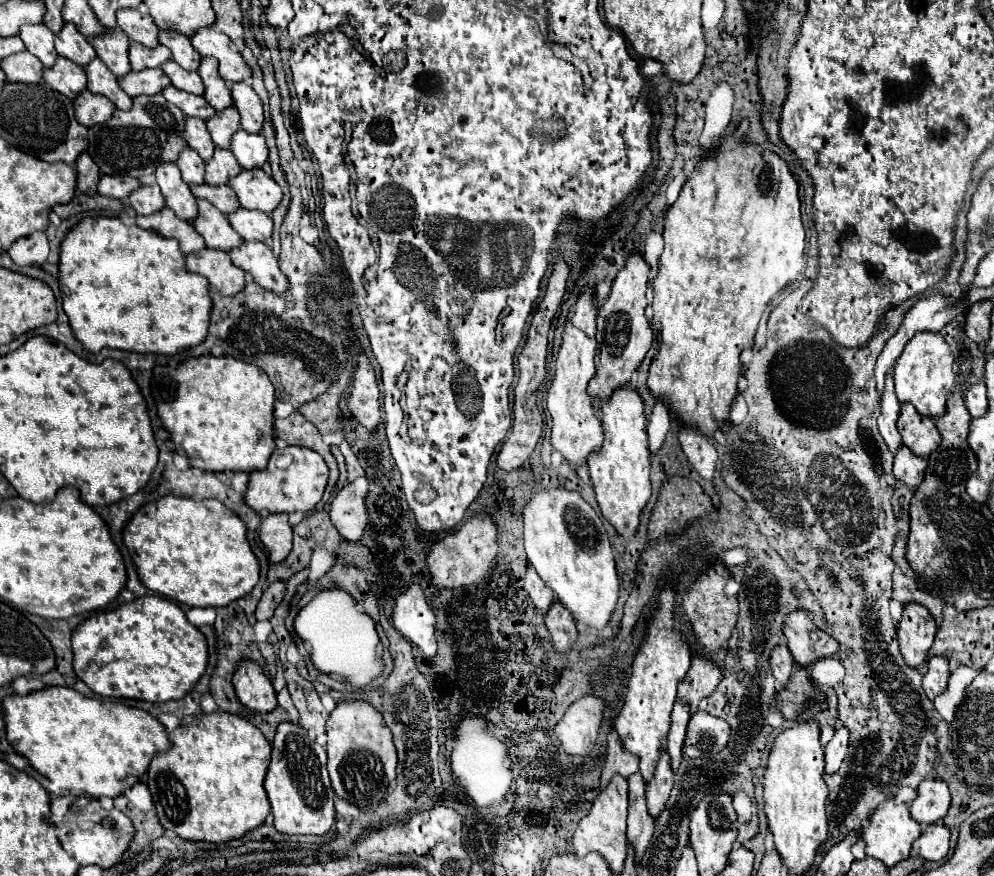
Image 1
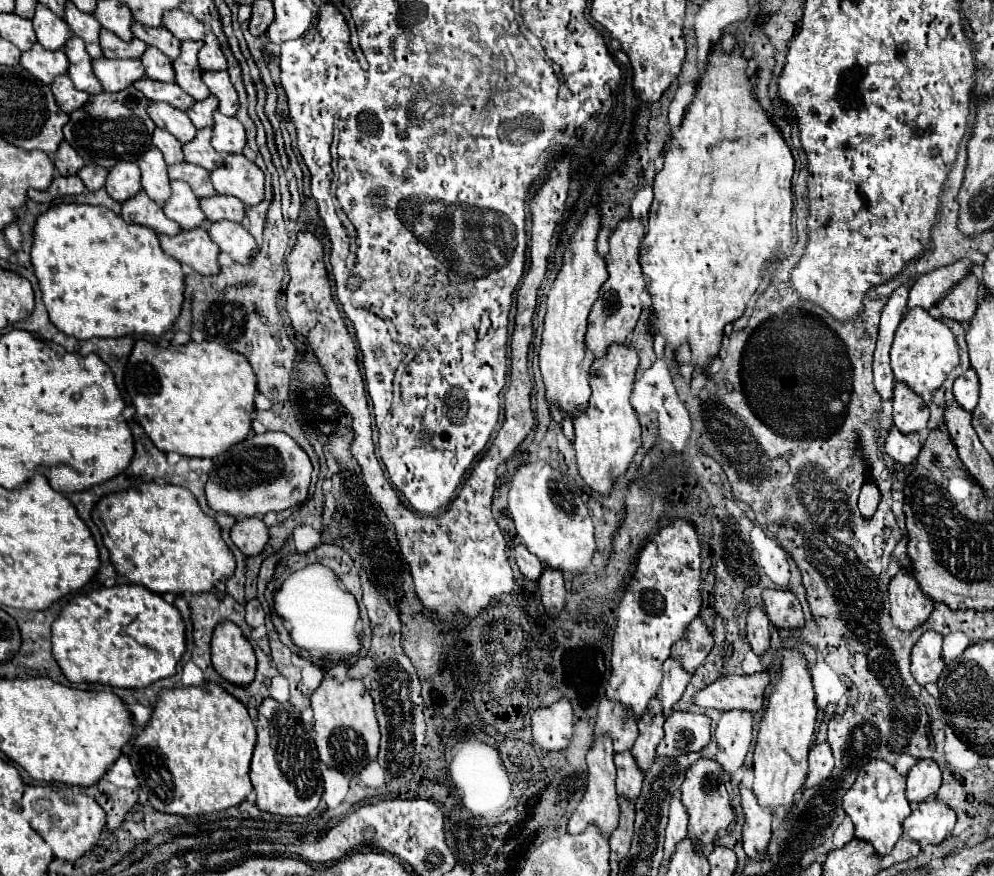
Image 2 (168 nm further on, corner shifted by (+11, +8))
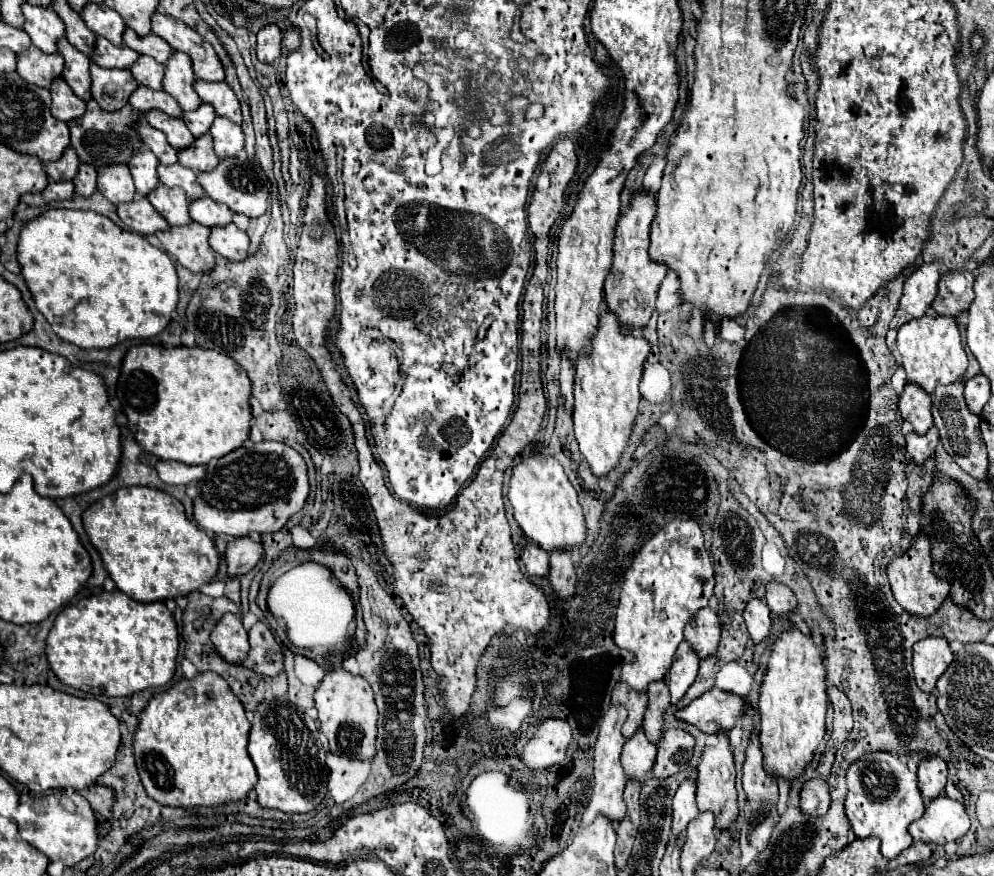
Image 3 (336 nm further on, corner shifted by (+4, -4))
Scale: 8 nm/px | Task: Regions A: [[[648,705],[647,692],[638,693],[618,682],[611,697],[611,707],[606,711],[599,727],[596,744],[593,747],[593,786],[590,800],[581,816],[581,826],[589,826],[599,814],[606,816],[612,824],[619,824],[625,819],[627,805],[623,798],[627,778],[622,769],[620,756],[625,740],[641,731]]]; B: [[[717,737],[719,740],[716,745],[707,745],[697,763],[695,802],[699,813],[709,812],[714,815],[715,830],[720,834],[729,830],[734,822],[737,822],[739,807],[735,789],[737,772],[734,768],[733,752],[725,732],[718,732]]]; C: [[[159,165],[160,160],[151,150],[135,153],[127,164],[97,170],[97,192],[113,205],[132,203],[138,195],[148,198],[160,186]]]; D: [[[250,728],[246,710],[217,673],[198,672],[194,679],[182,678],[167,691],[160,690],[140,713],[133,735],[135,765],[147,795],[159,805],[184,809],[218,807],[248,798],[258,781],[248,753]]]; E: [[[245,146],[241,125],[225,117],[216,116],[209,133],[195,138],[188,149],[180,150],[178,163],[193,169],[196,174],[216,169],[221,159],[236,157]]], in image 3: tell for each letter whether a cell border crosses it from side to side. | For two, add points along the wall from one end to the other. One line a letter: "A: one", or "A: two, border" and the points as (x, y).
A: two, border (611, 706), (620, 705), (626, 712), (626, 718), (620, 727), (624, 740)
B: one
C: two, border (127, 164), (134, 188), (138, 194)
D: one
E: two, border (209, 132), (212, 137), (213, 151), (220, 159)

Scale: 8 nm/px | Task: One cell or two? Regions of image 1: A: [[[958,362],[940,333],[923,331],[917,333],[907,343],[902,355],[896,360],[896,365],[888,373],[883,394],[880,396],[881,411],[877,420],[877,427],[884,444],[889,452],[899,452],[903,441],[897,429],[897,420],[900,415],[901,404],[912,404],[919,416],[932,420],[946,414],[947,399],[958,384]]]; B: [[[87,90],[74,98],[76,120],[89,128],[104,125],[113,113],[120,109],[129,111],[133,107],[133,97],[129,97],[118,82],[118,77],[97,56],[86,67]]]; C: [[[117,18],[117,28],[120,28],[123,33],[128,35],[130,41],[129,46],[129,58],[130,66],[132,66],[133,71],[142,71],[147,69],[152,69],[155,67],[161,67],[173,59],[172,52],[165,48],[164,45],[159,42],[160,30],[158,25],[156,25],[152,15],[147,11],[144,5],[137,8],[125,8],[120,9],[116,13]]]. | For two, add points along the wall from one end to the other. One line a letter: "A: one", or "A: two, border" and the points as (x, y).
A: two, border (891, 371), (894, 394), (900, 404)
B: two, border (87, 90), (103, 94), (117, 108)
C: two, border (131, 41), (135, 40), (150, 48), (161, 44)

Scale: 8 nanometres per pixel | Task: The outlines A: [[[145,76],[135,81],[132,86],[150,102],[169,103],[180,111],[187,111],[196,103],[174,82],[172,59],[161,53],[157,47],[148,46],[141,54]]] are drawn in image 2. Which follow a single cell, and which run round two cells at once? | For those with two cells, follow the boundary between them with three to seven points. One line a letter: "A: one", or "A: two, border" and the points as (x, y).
A: two, border (145, 76), (159, 80), (173, 82)

